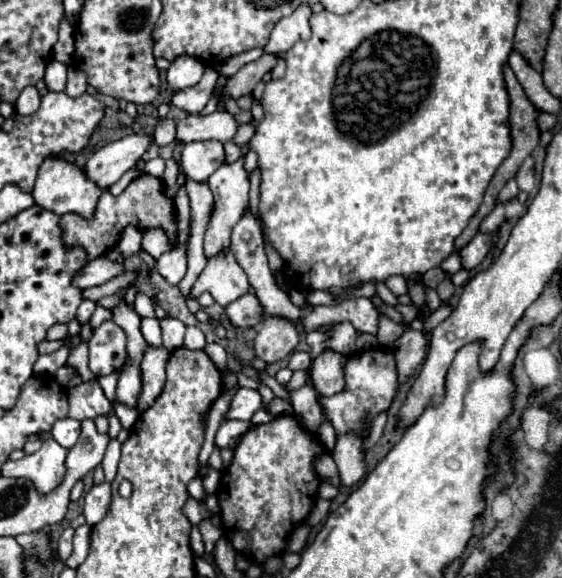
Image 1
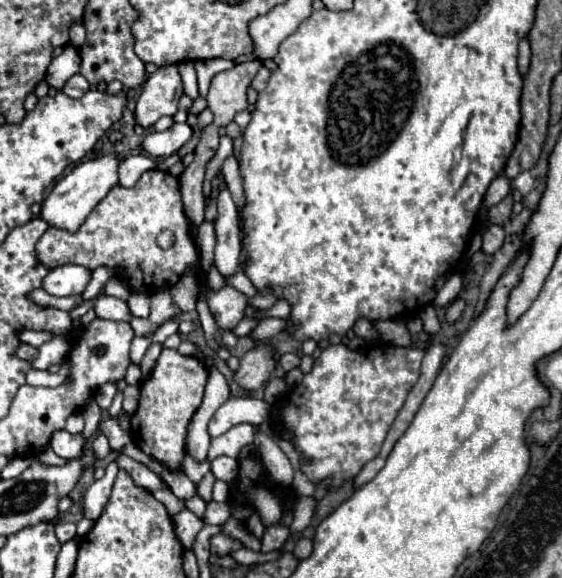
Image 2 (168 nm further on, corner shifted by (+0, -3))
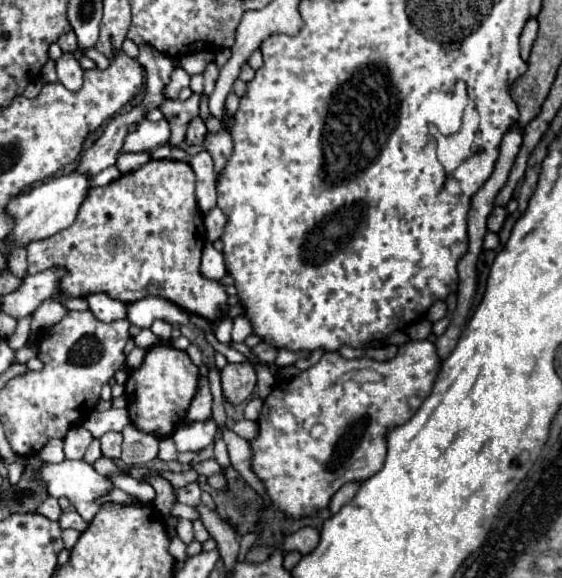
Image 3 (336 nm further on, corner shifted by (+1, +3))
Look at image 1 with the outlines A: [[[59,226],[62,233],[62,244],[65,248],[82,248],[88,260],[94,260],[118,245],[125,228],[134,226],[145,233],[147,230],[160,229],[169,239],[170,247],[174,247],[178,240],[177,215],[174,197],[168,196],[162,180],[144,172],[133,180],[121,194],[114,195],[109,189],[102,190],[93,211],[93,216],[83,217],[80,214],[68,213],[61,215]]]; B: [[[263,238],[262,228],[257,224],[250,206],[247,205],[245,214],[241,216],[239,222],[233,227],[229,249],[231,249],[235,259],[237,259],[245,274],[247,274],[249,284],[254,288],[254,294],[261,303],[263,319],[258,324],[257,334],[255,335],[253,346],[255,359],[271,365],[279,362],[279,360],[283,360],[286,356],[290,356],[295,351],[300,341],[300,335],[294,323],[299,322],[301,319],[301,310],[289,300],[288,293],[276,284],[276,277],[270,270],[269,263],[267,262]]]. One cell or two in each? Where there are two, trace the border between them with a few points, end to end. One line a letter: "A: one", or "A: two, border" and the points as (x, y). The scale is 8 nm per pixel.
A: one
B: two, border (263, 319), (265, 317), (278, 316), (289, 319), (293, 323)

